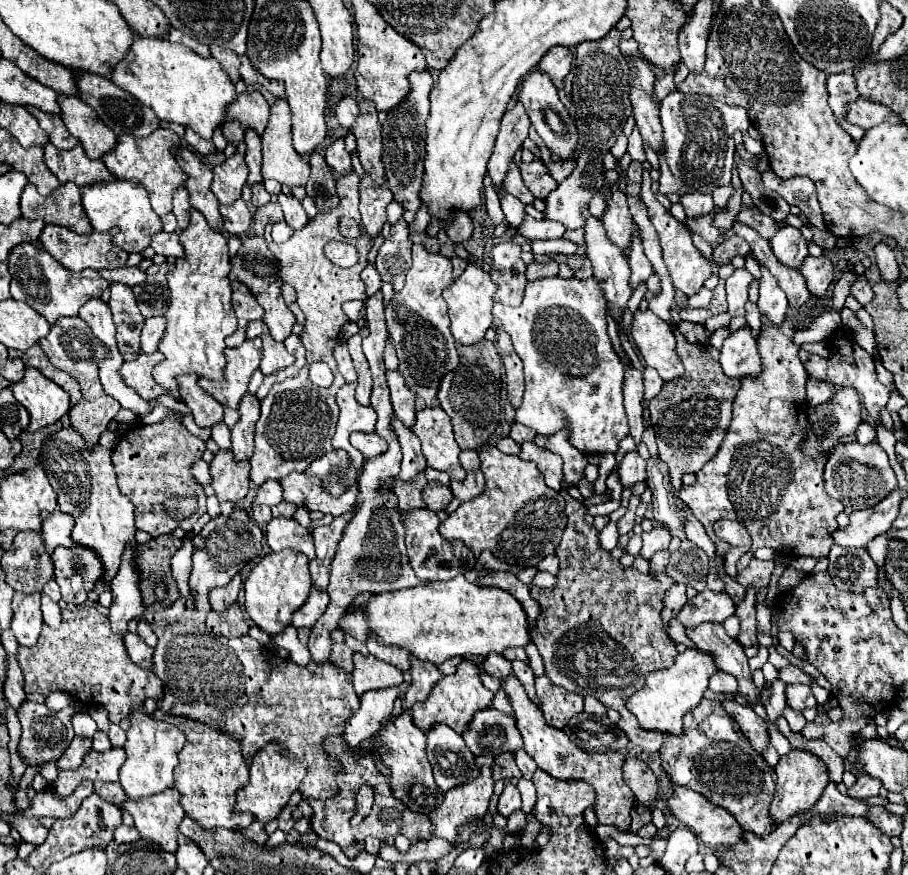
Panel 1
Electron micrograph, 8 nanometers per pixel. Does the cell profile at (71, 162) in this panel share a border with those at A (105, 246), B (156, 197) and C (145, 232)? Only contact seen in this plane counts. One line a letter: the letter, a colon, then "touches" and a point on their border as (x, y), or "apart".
A: apart
B: touches (108, 169)
C: touches (98, 183)

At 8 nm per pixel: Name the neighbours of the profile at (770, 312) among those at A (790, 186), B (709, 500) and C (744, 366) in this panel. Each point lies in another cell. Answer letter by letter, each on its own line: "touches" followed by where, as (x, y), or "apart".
A: apart
B: touches (772, 323)
C: apart

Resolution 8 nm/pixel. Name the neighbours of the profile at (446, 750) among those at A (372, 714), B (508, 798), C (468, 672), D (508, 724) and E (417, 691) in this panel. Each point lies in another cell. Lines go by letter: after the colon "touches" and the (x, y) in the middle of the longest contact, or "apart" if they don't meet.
A: apart
B: apart
C: touches (445, 724)
D: touches (467, 746)
E: apart

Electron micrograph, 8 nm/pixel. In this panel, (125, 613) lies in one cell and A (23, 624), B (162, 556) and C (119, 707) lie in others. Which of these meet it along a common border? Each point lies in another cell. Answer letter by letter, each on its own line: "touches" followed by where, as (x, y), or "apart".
A: apart
B: touches (140, 591)
C: touches (111, 629)

